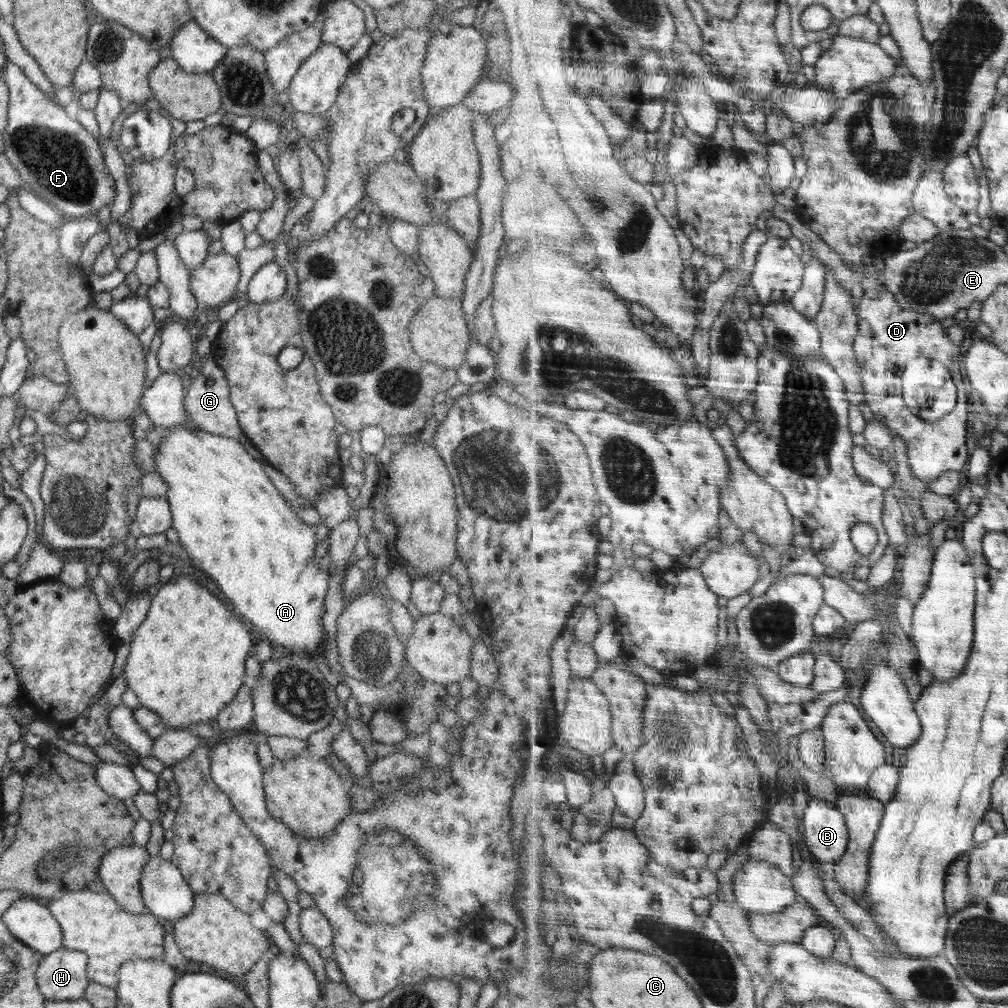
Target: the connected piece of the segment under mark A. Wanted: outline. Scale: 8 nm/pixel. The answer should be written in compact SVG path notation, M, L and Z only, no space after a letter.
M186 422L182 426L159 430L162 436L162 443L156 447L158 452L155 454L156 472L160 473L162 479L168 485L166 495L169 501L169 508L172 514L172 528L176 530L179 536L179 543L184 546L188 556L194 565L198 566L202 571L208 573L210 578L216 582L221 590L221 597L229 603L234 611L238 611L248 622L256 626L262 633L263 639L268 640L273 646L281 646L287 653L293 653L303 656L312 656L320 648L326 637L324 627L322 625L322 616L324 616L325 606L324 598L328 590L328 582L330 581L330 573L320 568L320 560L316 557L316 533L315 528L306 524L304 520L298 517L296 512L288 506L283 495L277 490L276 486L266 476L263 464L255 460L242 444L236 440L217 436L214 434L203 432L201 429L190 431L186 428Z

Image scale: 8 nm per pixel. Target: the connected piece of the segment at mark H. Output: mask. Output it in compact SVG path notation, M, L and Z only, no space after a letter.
M66 948L44 955L35 978L45 1000L82 999L91 982L87 976L87 960L84 952Z

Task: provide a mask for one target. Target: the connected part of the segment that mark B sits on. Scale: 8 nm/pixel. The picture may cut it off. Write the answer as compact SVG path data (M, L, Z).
M813 798L806 812L807 848L821 861L833 865L849 850L849 824L841 808L830 801Z

